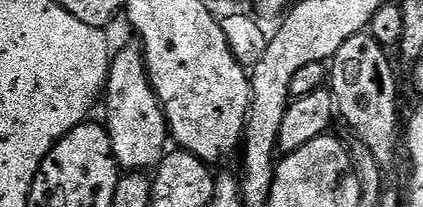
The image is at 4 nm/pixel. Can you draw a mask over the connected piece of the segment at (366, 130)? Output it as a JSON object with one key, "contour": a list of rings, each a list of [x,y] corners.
{"contour":[[[369,34],[351,37],[333,55],[327,83],[340,118],[345,118],[355,139],[371,149],[375,161],[388,169],[397,159],[397,79],[385,55],[386,48],[380,47]]]}

